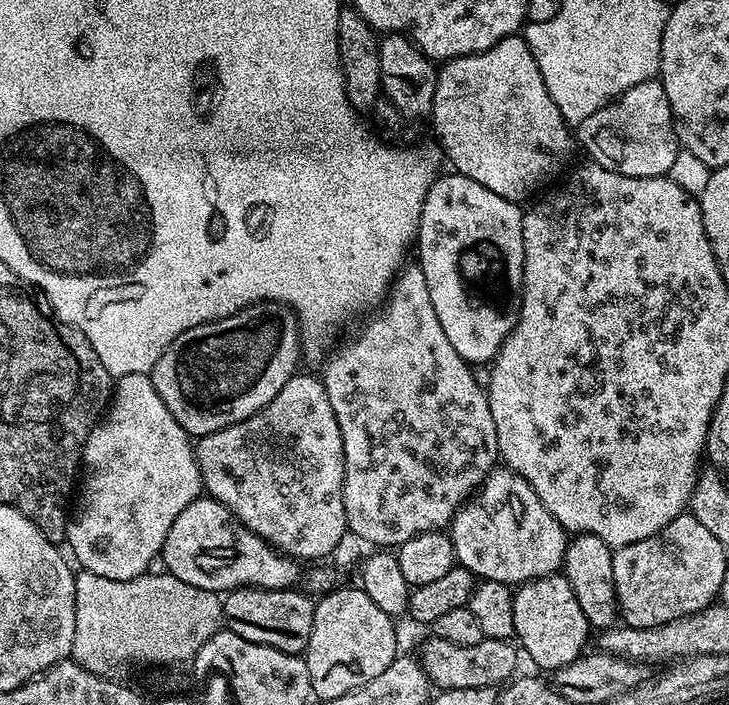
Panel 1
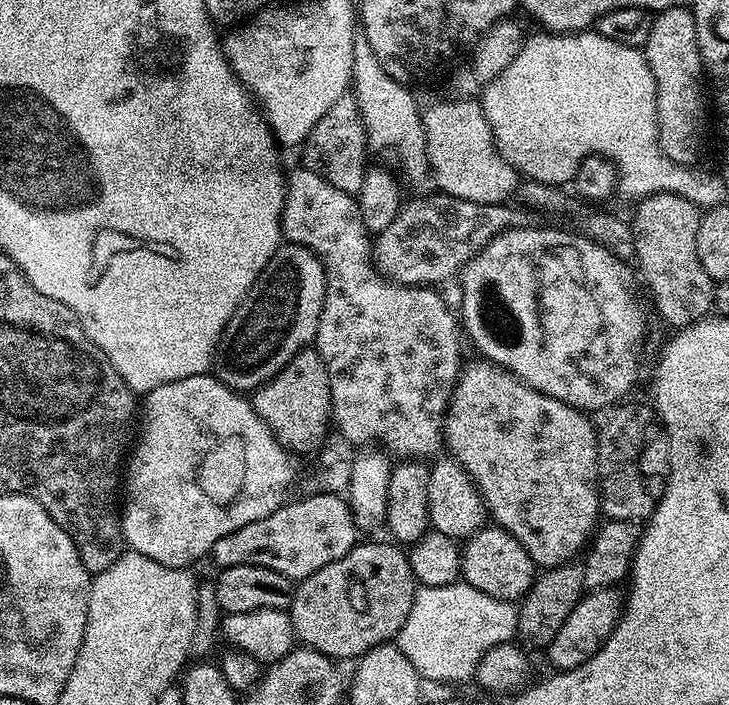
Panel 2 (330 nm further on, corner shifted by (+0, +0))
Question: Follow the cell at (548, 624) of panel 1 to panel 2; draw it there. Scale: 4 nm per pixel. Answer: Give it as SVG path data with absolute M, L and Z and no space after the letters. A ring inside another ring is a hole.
M485 526L463 541L460 567L463 583L482 590L482 594L490 594L490 598L513 602L523 601L538 575L538 566L526 554L522 542L499 526Z

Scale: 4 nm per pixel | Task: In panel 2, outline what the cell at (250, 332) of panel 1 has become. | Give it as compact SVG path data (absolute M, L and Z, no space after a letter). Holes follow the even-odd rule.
M281 243L260 277L242 298L238 310L234 310L230 322L226 322L224 333L216 341L216 352L212 355L211 375L241 394L251 394L261 388L267 380L274 378L274 374L287 366L294 354L315 341L325 298L326 274L320 259L306 246Z

